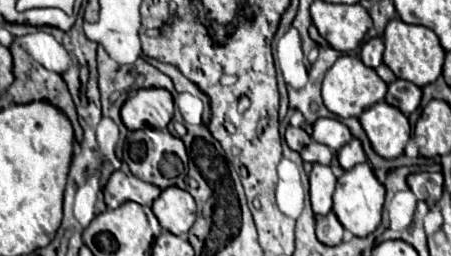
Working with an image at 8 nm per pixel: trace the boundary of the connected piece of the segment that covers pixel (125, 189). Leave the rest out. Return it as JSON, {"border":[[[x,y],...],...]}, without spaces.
{"border":[[[117,170],[111,174],[103,194],[105,194],[105,204],[109,208],[117,208],[129,200],[141,206],[149,206],[161,194],[161,190],[149,182],[143,182],[133,174],[127,176],[121,170]]]}

